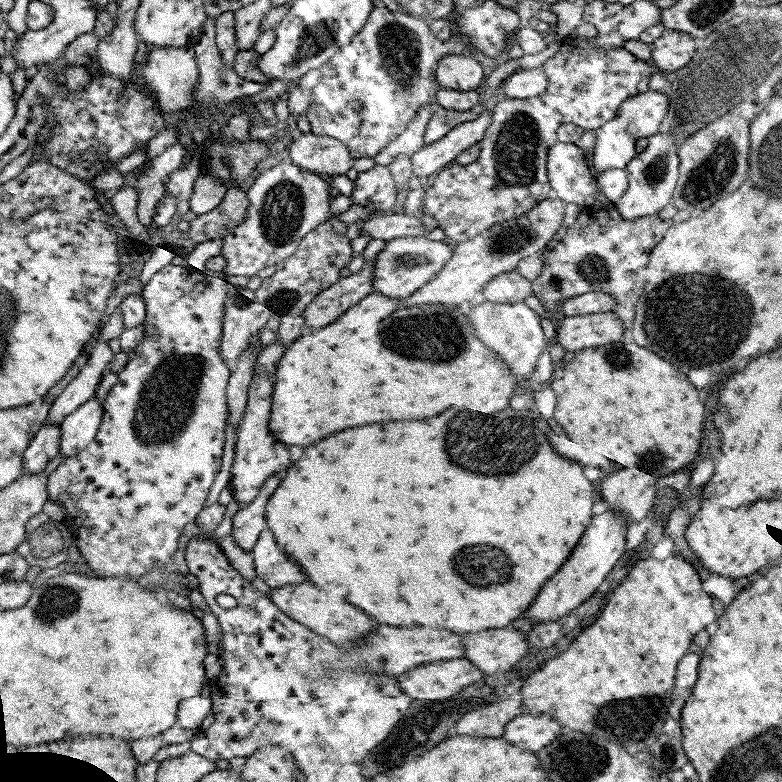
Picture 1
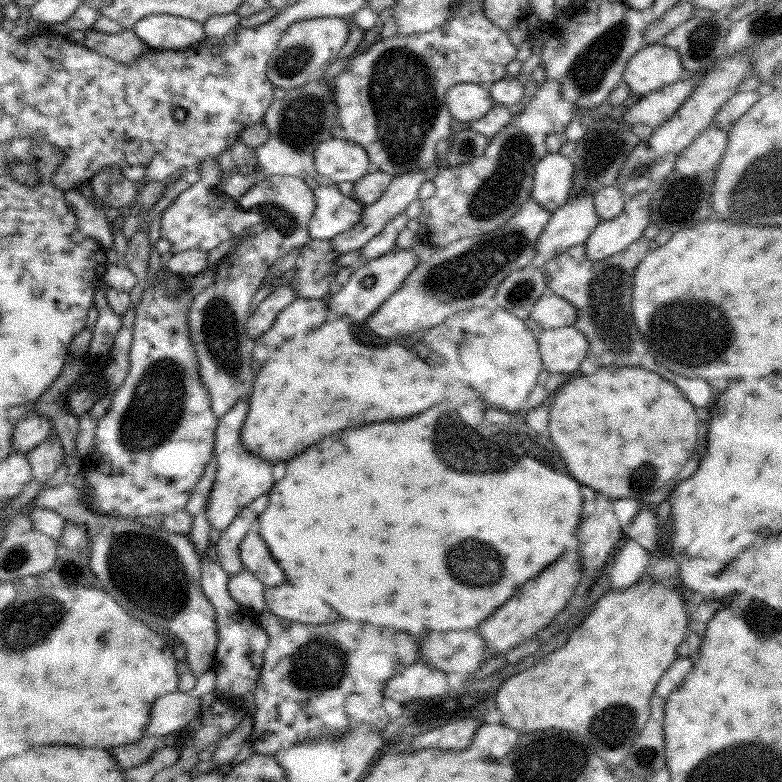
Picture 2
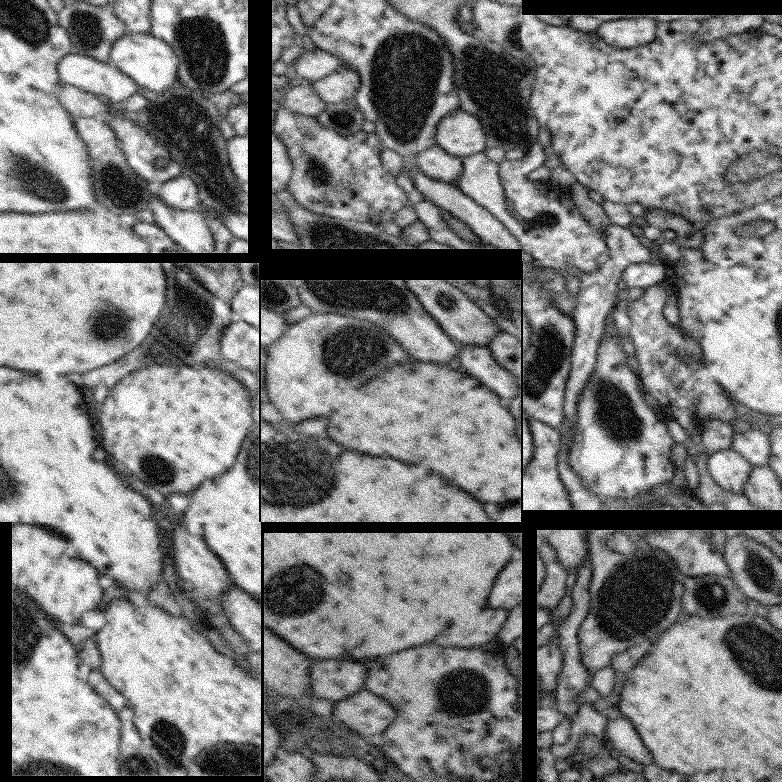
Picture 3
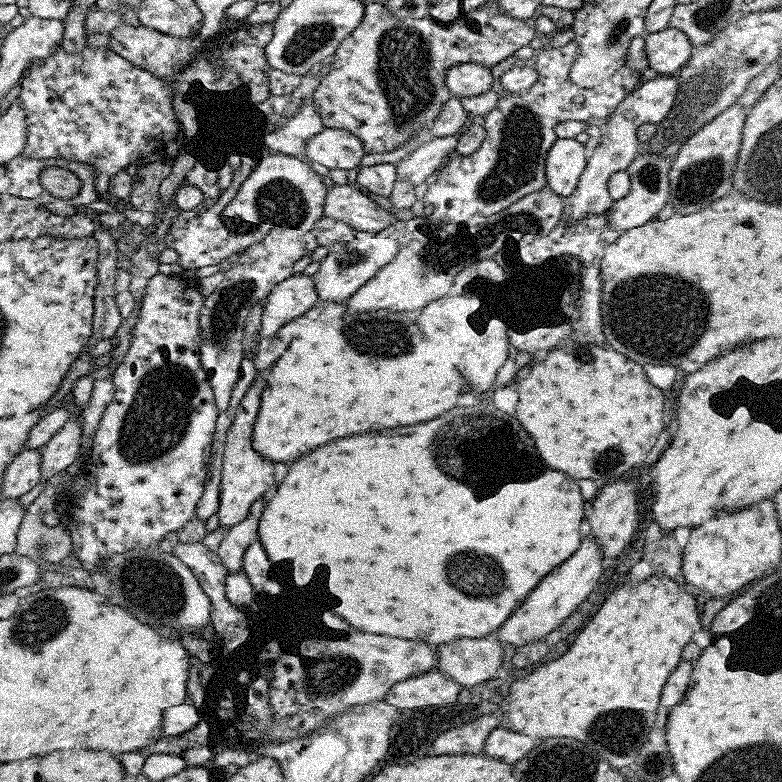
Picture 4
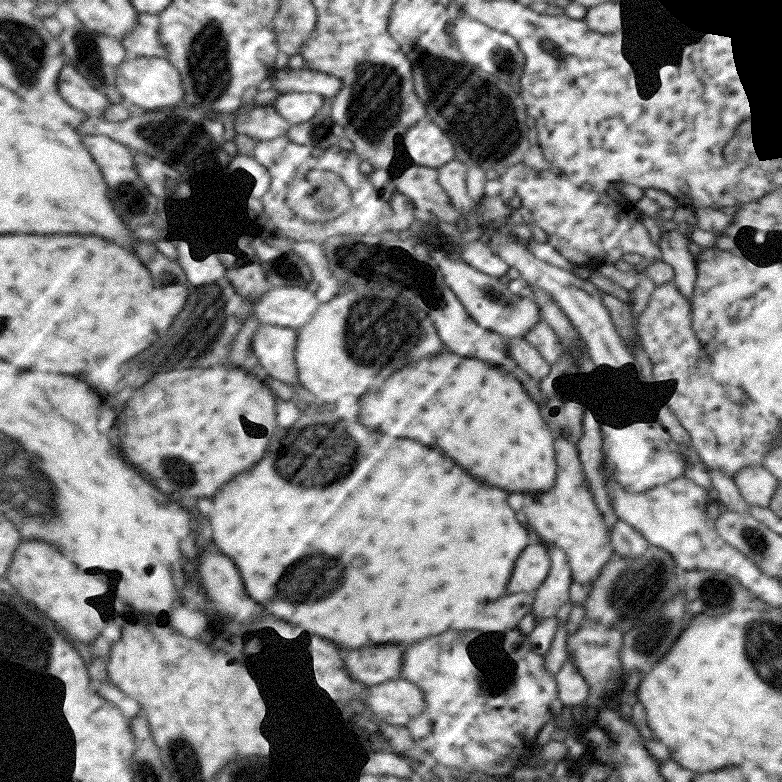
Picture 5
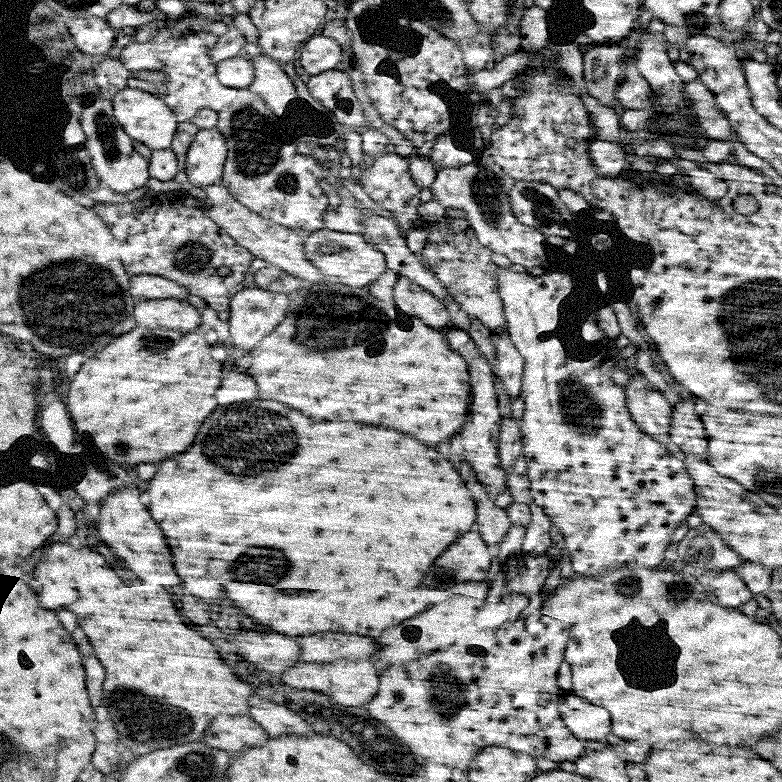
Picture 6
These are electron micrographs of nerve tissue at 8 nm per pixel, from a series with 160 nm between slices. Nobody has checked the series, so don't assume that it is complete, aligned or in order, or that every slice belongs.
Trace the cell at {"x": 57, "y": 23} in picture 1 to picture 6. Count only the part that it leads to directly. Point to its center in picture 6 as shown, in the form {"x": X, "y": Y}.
{"x": 692, "y": 4}

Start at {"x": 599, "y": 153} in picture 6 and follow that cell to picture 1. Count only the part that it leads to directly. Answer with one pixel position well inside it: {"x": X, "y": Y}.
{"x": 180, "y": 185}

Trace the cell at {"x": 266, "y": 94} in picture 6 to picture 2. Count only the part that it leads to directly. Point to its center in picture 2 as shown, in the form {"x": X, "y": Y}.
{"x": 403, "y": 190}

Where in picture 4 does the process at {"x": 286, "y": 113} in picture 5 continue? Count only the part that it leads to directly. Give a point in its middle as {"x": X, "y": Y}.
{"x": 467, "y": 79}

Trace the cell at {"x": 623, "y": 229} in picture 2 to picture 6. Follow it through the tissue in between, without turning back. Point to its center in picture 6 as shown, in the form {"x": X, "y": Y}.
{"x": 120, "y": 167}

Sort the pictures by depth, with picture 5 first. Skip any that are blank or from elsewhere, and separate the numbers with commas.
5, 3, 2, 4, 1, 6

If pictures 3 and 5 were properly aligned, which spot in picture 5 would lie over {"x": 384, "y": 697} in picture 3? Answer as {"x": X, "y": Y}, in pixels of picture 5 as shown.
{"x": 398, "y": 681}

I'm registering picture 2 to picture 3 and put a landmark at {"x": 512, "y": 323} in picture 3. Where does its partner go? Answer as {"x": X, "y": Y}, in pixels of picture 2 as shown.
{"x": 251, "y": 291}

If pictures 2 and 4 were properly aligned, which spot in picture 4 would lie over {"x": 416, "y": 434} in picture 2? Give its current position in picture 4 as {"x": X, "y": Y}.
{"x": 413, "y": 447}

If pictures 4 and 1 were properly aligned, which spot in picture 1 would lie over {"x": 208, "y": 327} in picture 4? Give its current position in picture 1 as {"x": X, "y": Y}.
{"x": 213, "y": 320}

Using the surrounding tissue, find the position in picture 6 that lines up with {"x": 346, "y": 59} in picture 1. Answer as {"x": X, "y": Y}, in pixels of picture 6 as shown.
{"x": 430, "y": 49}

